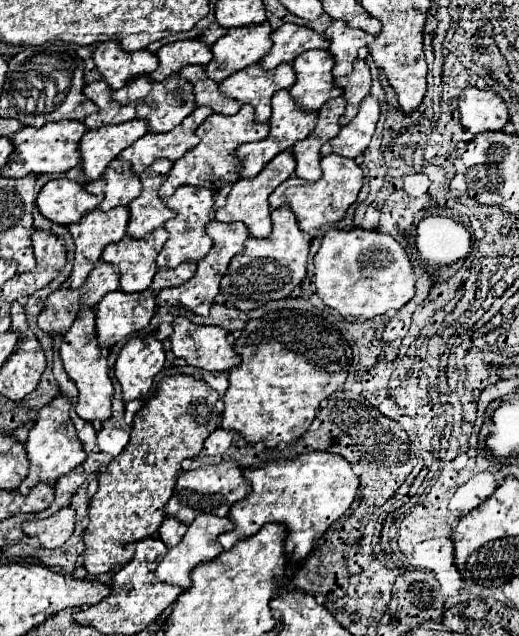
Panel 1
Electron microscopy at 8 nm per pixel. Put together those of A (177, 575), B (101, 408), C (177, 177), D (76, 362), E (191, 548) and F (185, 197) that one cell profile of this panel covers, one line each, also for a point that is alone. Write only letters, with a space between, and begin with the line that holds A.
A E
B D
C
F

